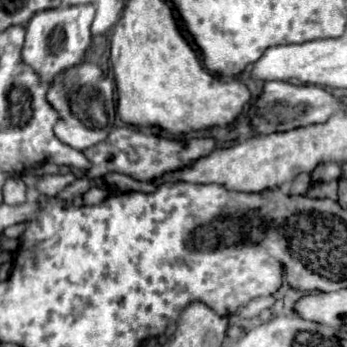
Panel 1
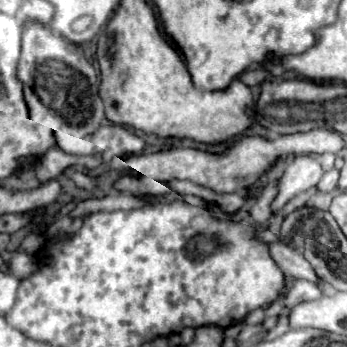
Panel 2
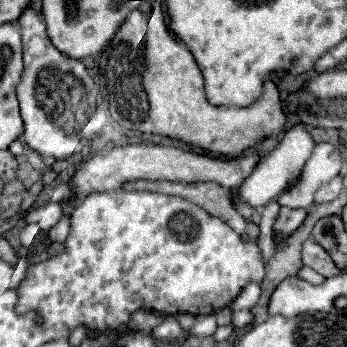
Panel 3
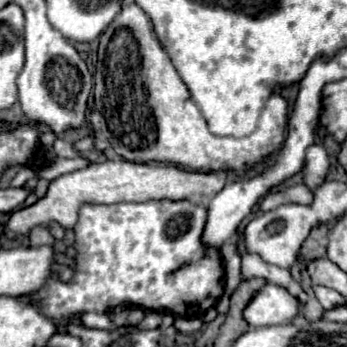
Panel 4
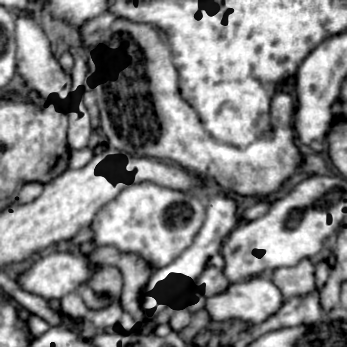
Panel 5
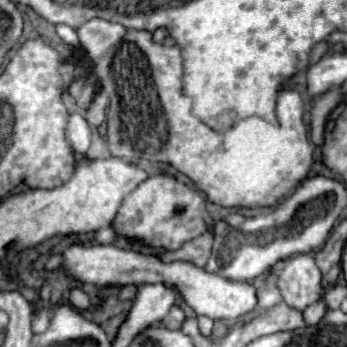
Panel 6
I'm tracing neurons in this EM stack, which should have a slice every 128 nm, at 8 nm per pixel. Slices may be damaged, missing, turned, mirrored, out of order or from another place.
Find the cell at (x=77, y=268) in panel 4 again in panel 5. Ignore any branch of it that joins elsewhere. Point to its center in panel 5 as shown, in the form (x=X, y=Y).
(x=157, y=222)

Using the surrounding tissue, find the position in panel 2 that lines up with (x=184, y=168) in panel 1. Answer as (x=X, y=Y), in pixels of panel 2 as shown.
(x=173, y=160)

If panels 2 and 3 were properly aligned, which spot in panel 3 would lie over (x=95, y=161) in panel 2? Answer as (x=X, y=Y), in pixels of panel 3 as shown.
(x=89, y=146)

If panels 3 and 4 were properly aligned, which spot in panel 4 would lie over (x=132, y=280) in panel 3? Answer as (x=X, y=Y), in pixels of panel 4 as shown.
(x=125, y=287)

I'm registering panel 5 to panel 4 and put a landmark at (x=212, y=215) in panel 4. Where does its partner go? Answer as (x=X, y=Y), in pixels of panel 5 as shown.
(x=209, y=219)

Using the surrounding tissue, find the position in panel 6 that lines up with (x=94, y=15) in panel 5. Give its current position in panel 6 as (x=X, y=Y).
(x=103, y=15)

